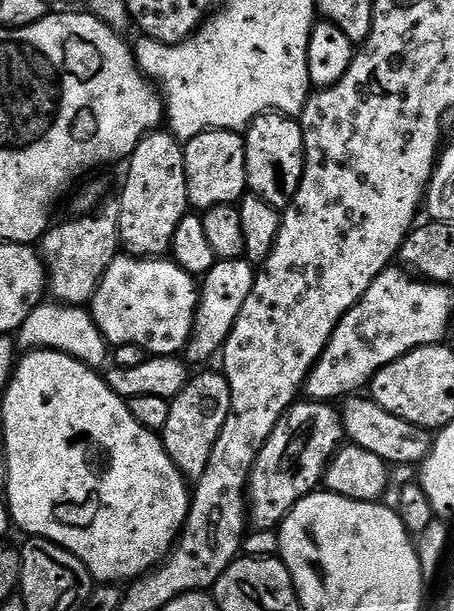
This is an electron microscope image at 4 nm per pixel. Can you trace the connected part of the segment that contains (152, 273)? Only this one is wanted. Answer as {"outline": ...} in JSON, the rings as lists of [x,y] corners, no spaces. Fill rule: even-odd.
{"outline":[[[120,254],[105,270],[89,311],[108,345],[136,344],[151,356],[178,357],[191,340],[200,285],[170,258]]]}

